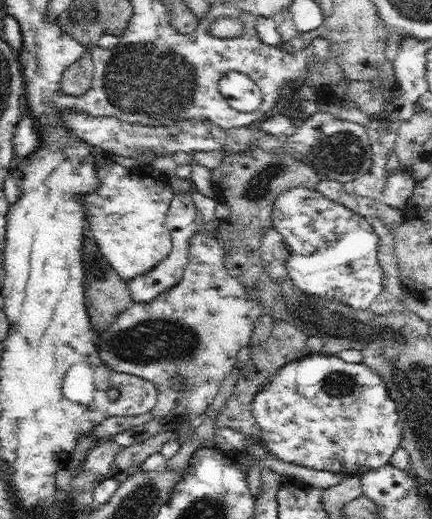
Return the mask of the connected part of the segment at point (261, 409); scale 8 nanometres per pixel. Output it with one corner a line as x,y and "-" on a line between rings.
309,354
282,367
271,381
255,392
251,412
259,424
261,440
277,458
343,476
360,477
364,472
389,464
404,434
396,402
377,371
364,362
347,363
337,355

